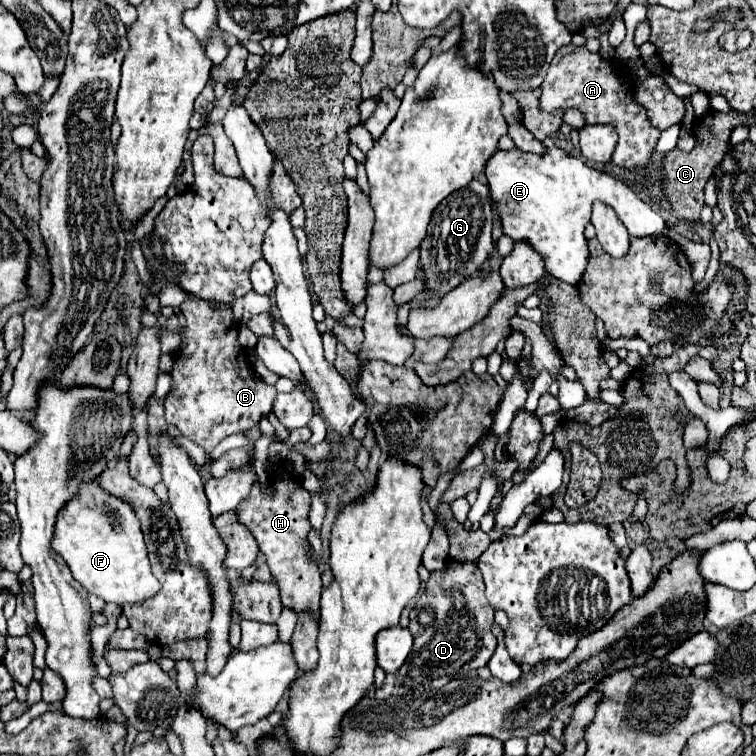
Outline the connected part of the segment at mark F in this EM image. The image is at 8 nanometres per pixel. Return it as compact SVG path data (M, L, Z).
M82 482L76 498L56 516L52 550L70 566L72 576L94 596L118 606L144 602L160 590L160 582L150 570L140 520L128 502L100 490L98 482Z

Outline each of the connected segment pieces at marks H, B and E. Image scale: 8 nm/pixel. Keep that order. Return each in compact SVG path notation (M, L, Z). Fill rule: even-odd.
M280 472L284 478L278 478L272 482L272 496L264 496L260 490L260 484L256 482L252 486L250 498L246 498L238 510L240 510L240 522L254 534L258 540L260 552L266 556L266 562L276 578L282 604L292 608L298 616L308 612L314 618L320 616L320 572L318 566L308 560L308 542L306 534L310 532L308 522L308 510L310 510L310 494L300 488L298 482L288 478L288 472Z
M188 294L180 312L186 318L186 330L178 350L172 352L174 366L170 370L172 388L166 396L166 422L210 453L226 436L244 434L244 430L258 426L272 410L276 388L262 382L250 366L248 350L238 342L240 324L234 318L232 304L216 304Z
M518 148L508 152L496 150L486 162L484 176L504 236L514 242L528 242L542 254L546 274L574 286L580 282L588 260L584 228L590 224L592 202L600 200L612 206L630 236L656 236L666 228L660 214L642 202L626 182L586 166L580 158L570 156L562 148L548 148L544 154L522 152Z

